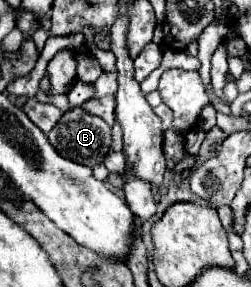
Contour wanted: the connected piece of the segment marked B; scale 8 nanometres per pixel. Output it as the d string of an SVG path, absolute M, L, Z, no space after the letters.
M73 108L61 116L47 138L61 156L85 166L95 166L103 162L109 152L111 128L101 118Z

